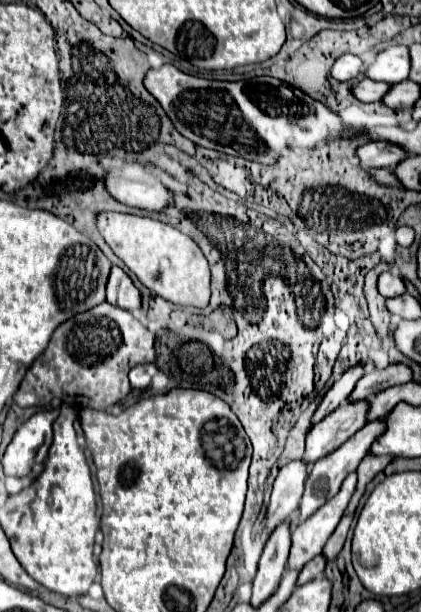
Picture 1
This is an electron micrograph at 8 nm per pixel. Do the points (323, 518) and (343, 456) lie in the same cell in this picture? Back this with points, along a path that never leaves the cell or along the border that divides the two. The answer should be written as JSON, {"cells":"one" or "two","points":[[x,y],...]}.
{"cells":"two","points":[[299,522],[305,521],[312,513],[320,509],[322,505],[333,499],[338,494],[348,473],[357,472]]}

